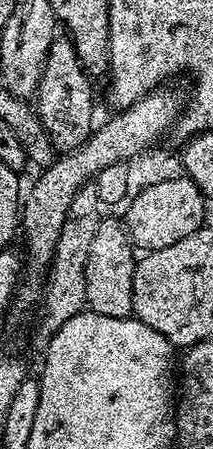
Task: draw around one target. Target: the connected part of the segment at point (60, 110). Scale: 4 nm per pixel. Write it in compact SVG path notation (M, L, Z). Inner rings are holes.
M56 37L42 67L41 81L34 94L34 108L57 152L76 150L93 132L94 95L89 82L90 77L83 69L73 43L69 38Z

